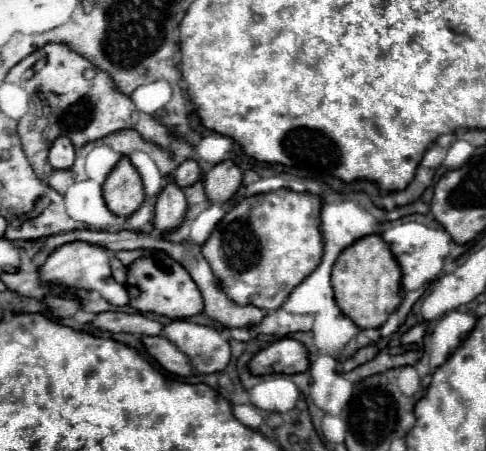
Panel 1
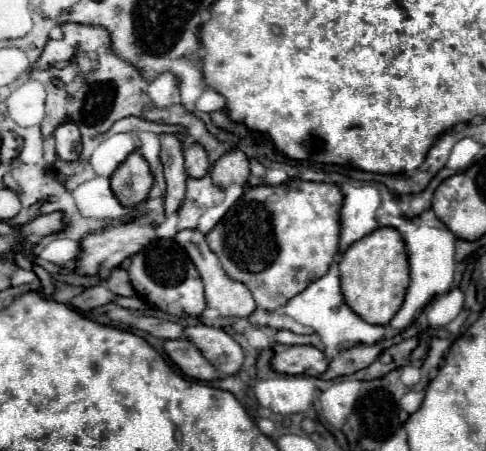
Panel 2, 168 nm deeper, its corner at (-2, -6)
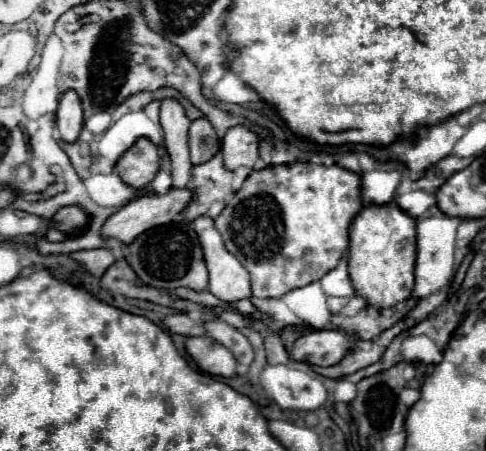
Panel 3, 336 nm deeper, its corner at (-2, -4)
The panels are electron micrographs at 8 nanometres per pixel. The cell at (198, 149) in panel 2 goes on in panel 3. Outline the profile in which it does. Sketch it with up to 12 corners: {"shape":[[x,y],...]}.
{"shape":[[206,118],[190,124],[188,144],[194,166],[220,150],[220,140]]}

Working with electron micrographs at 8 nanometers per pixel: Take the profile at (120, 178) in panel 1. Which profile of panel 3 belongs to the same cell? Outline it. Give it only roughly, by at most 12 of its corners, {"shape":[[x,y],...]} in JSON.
{"shape":[[140,138],[116,162],[124,184],[146,188],[158,172],[158,148]]}

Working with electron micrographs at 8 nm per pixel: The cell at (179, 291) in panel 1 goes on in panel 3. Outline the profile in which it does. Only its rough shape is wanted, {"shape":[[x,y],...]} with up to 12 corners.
{"shape":[[190,224],[152,228],[122,246],[154,288],[208,288]]}

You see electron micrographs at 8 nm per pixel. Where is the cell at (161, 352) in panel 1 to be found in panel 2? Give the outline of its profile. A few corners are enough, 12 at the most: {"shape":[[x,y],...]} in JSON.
{"shape":[[166,340],[166,354],[196,380],[212,382],[218,370],[190,340]]}

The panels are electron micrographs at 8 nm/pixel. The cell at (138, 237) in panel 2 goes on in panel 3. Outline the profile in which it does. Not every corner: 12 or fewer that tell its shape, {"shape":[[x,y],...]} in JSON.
{"shape":[[188,190],[146,194],[110,216],[100,236],[132,244],[170,224]]}

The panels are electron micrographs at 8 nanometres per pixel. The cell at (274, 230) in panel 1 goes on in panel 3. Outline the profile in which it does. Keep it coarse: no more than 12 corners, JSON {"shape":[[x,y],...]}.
{"shape":[[254,170],[214,220],[252,296],[320,280],[360,174]]}

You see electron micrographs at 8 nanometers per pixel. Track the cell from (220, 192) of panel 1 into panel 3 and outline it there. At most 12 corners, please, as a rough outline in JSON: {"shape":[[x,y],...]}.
{"shape":[[244,126],[222,138],[226,170],[252,168],[258,138]]}

